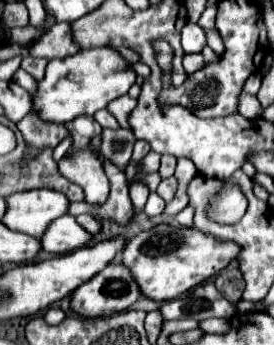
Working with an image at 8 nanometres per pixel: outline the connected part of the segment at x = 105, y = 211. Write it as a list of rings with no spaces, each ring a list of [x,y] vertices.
[[[103,162],[105,164],[105,174],[109,176],[111,182],[111,192],[109,198],[103,206],[89,206],[89,204],[71,204],[69,206],[69,214],[71,216],[79,216],[79,214],[99,214],[103,220],[115,220],[119,224],[125,224],[133,218],[133,206],[129,200],[129,188],[127,188],[127,178],[125,174],[113,166],[111,162]]]

